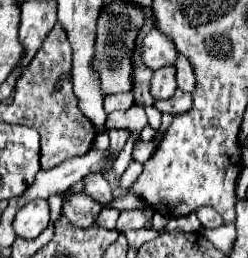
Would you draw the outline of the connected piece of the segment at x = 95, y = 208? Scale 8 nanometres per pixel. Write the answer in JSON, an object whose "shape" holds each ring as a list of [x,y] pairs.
{"shape":[[[70,189],[62,193],[65,198],[63,215],[73,221],[76,227],[86,229],[93,225],[102,206],[84,193],[73,193]]]}

